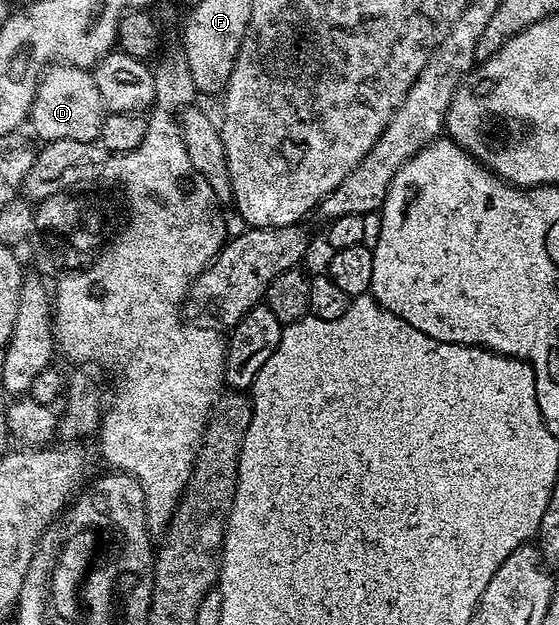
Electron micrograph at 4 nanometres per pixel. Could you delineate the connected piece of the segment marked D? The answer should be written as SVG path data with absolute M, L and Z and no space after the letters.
M59 62L42 73L42 79L38 81L38 92L30 107L28 124L34 127L33 135L38 135L42 142L92 142L101 137L102 123L107 114L93 71Z

